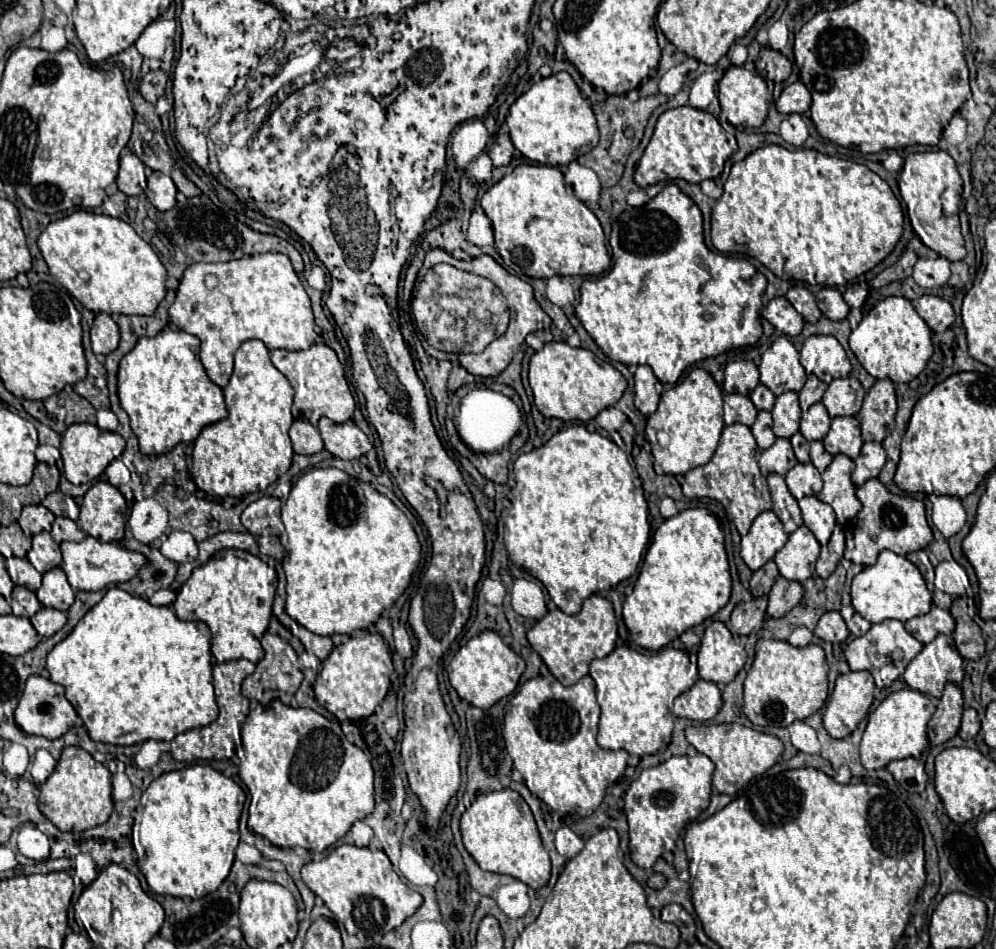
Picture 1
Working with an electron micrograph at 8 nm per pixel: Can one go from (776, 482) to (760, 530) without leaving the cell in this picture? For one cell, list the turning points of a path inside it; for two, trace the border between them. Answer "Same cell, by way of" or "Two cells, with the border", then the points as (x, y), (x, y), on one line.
Two cells, with the border (772, 510), (775, 512), (775, 515), (777, 515), (777, 517), (779, 518), (779, 521), (783, 524), (783, 529), (785, 530), (785, 533), (788, 534)

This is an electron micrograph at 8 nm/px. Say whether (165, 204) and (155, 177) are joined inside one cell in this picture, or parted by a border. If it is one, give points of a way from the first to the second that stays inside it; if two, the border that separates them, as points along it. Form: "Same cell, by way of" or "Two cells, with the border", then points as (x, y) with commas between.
Same cell, by way of (160, 191)

